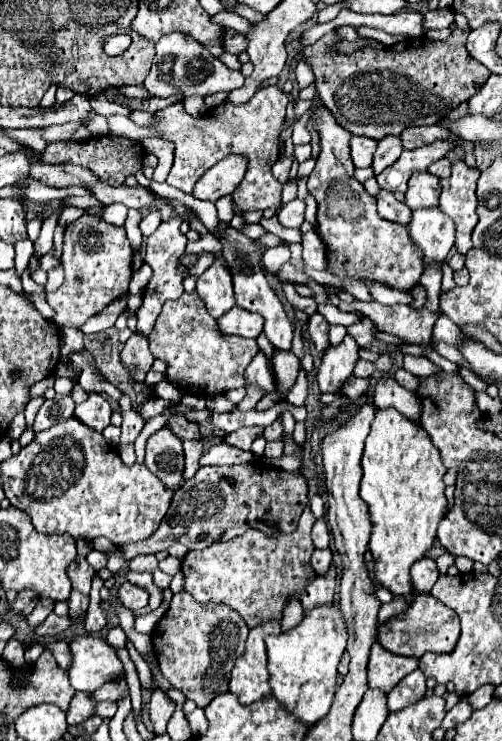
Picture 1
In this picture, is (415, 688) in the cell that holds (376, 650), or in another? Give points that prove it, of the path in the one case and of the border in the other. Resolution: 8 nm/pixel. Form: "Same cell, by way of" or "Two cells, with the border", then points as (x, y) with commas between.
Two cells, with the border (386, 695), (389, 694), (389, 692), (393, 690), (393, 688), (407, 674), (410, 674), (411, 672), (413, 672), (413, 670), (416, 670), (419, 667)

